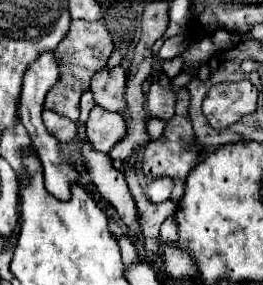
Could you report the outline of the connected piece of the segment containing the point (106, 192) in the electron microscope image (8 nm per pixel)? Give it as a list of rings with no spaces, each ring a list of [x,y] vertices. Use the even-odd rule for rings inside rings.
[[[81,144],[81,156],[85,170],[91,176],[91,182],[99,190],[99,194],[117,210],[121,220],[131,232],[139,230],[139,210],[135,204],[135,198],[125,182],[125,176],[119,168],[115,168],[109,154],[103,154],[91,144]]]

